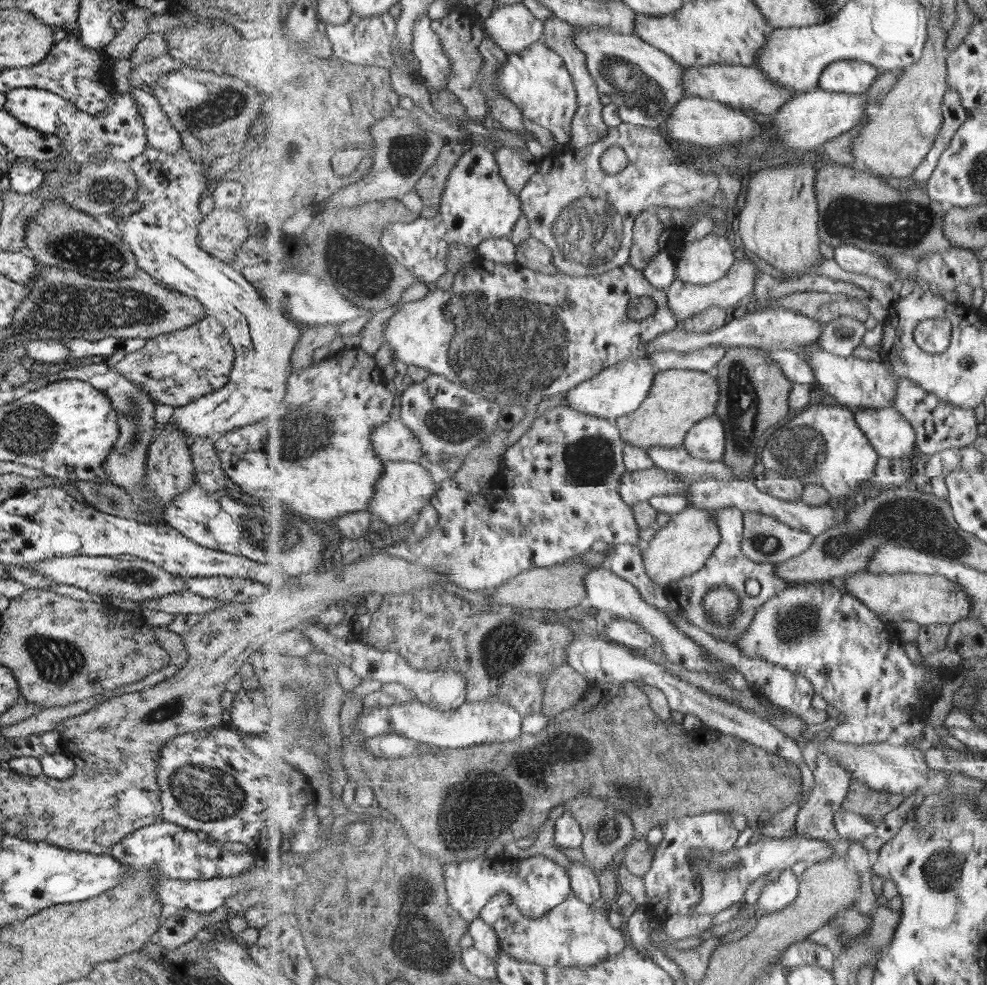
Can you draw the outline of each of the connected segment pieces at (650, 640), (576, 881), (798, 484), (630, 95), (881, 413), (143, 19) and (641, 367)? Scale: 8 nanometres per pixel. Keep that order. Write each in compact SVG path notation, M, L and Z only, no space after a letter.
M613 616L606 626L605 634L609 639L635 651L649 648L657 643L656 638L642 626L624 617Z
M571 862L567 874L571 876L573 893L585 903L595 905L601 900L601 886L599 886L599 878L593 872L593 865Z
M765 469L761 475L761 479L753 479L759 492L776 496L787 502L800 500L805 488L801 479L789 478L771 469Z
M574 25L574 41L575 45L585 54L587 58L587 65L589 72L592 74L595 83L599 87L599 90L606 93L612 98L612 102L619 105L620 115L623 123L631 123L636 125L642 125L645 127L651 127L657 129L665 138L669 139L668 128L664 127L664 124L668 122L668 116L672 113L672 108L676 107L680 100L685 96L685 90L683 85L684 70L683 66L679 65L668 53L661 51L660 49L654 48L648 42L645 42L639 35L626 35L621 33L613 32L611 29L600 27L600 26L583 26Z
M894 407L865 408L854 412L857 425L861 426L880 458L905 459L914 456L917 432Z
M131 7L122 15L124 17L123 27L114 34L104 50L104 54L113 61L130 58L137 42L148 33L147 20L153 14L144 7Z
M650 357L639 360L625 359L608 366L592 379L586 380L566 393L566 401L575 411L617 421L620 417L636 412L648 399L658 370Z

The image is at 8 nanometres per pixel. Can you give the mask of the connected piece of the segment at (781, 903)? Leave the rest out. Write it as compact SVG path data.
M795 870L779 871L763 890L757 910L760 914L784 910L800 896L800 887L801 881Z

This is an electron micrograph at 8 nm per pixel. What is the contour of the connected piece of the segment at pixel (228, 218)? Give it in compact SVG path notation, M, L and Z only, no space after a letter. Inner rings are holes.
M240 207L229 210L213 209L204 214L196 227L196 243L207 254L228 265L239 251L246 254L240 247L245 238L247 230L240 215Z

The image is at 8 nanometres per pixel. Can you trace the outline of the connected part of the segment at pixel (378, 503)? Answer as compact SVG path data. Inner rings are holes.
M408 461L385 462L385 474L376 484L376 494L372 496L372 502L368 510L376 514L378 518L389 525L401 525L406 523L411 516L419 514L419 510L428 507L433 495L439 489L433 482L430 470L421 463Z

